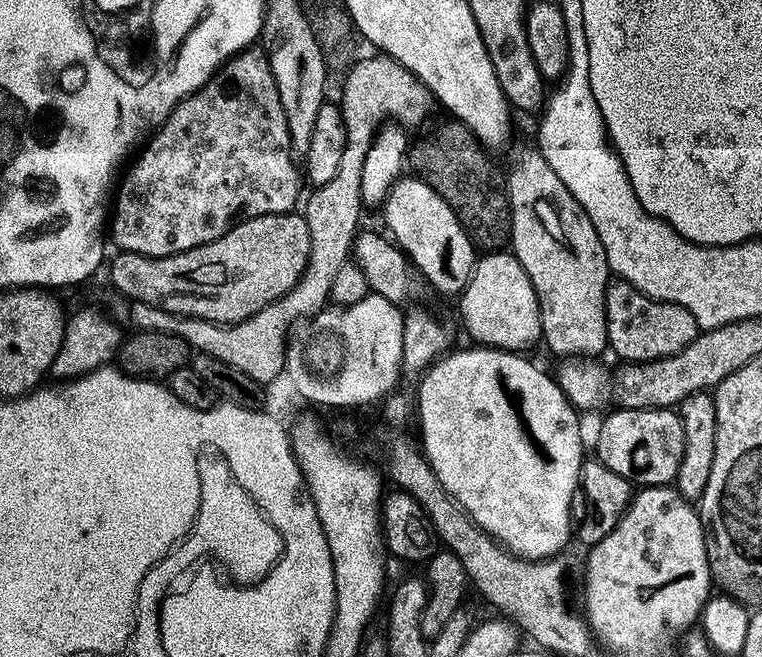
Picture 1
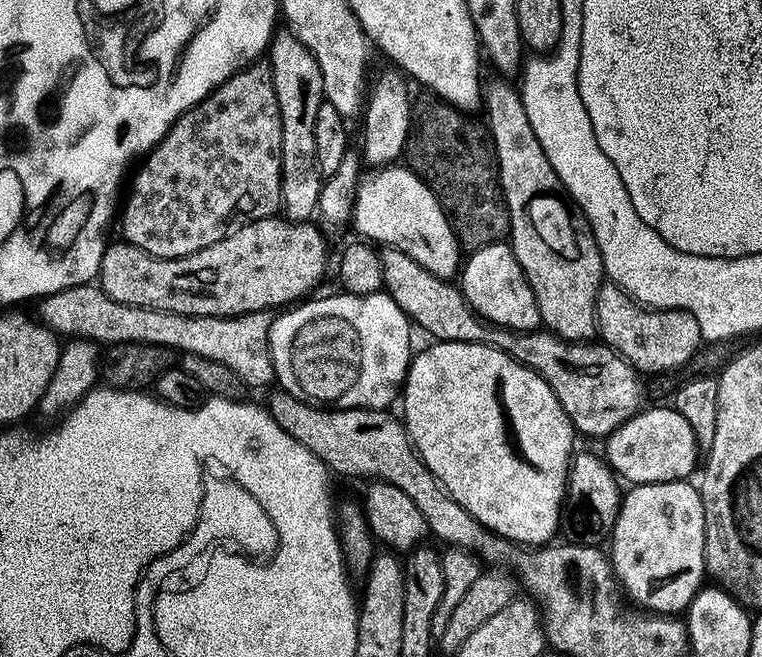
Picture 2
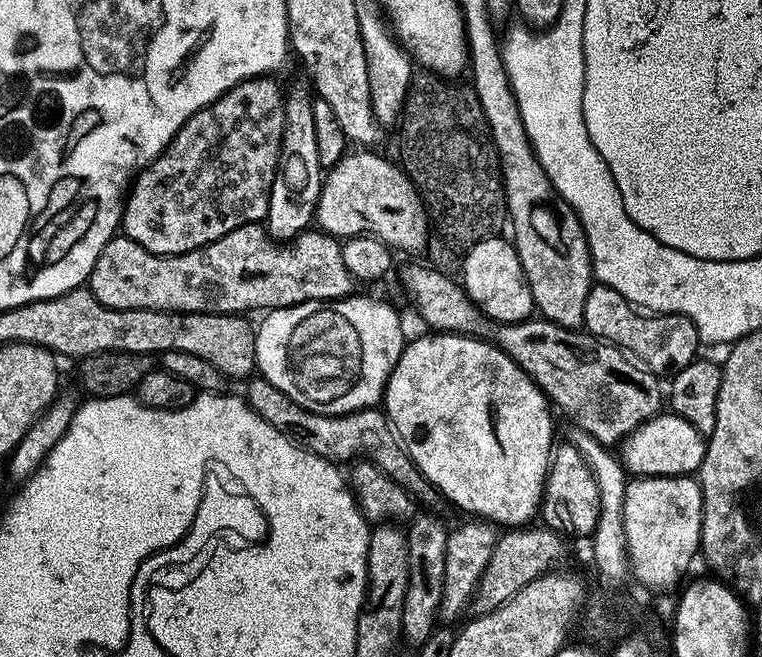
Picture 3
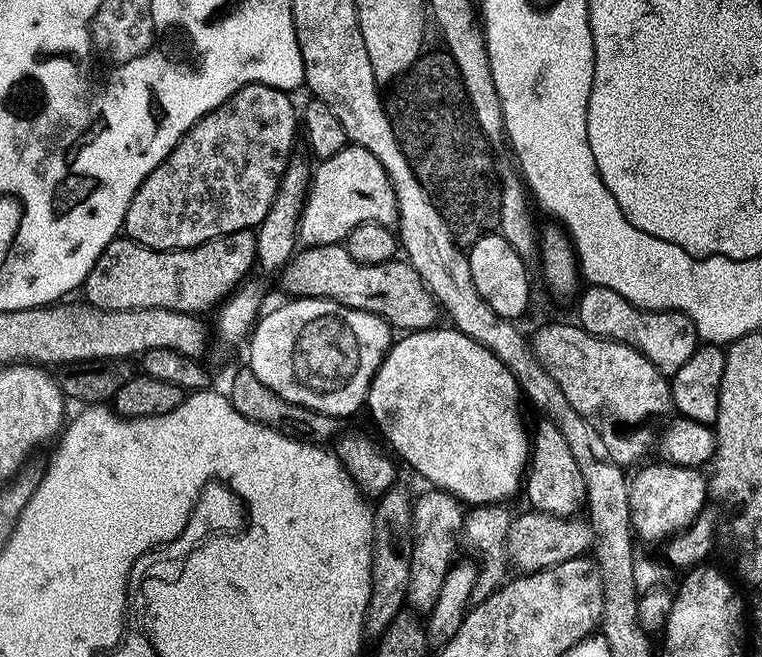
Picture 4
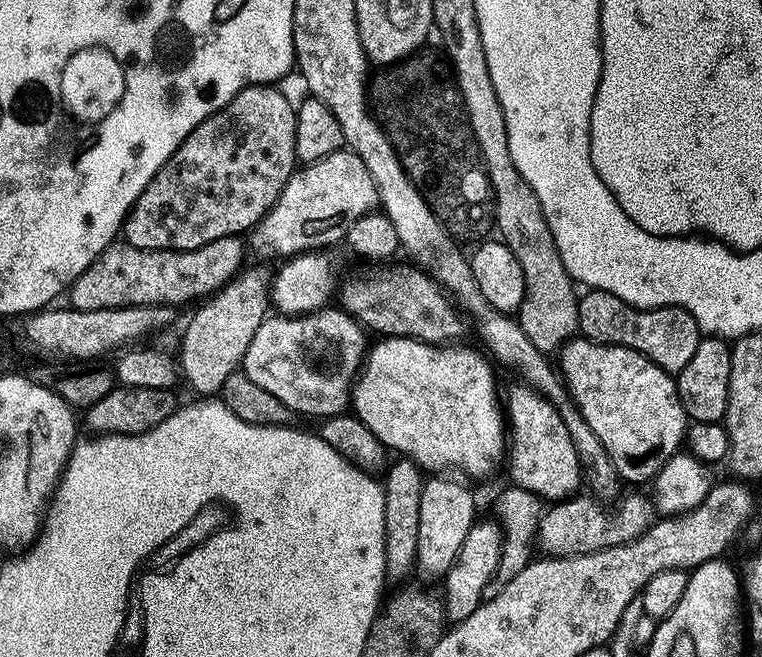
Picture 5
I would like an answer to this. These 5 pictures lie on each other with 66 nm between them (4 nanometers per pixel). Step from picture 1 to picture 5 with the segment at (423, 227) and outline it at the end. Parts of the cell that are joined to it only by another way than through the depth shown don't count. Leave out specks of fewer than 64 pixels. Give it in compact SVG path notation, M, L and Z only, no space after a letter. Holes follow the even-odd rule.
M347 150L335 152L292 173L292 177L286 182L282 194L276 199L272 209L258 221L255 228L251 229L251 251L253 248L264 256L278 254L280 258L291 258L300 255L301 252L331 249L331 244L336 244L339 240L341 243L345 239L346 222L362 218L373 211L379 202L380 195L376 193L374 178L370 178L370 170L366 170L362 158Z

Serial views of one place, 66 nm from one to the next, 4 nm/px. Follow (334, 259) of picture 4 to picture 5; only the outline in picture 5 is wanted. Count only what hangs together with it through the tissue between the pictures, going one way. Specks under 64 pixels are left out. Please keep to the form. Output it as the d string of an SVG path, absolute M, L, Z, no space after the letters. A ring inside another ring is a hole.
M392 268L389 272L376 272L365 280L348 280L345 284L343 281L338 288L339 307L369 333L377 332L375 335L380 338L401 336L441 346L459 341L456 339L466 325L461 309L427 271L416 268Z

